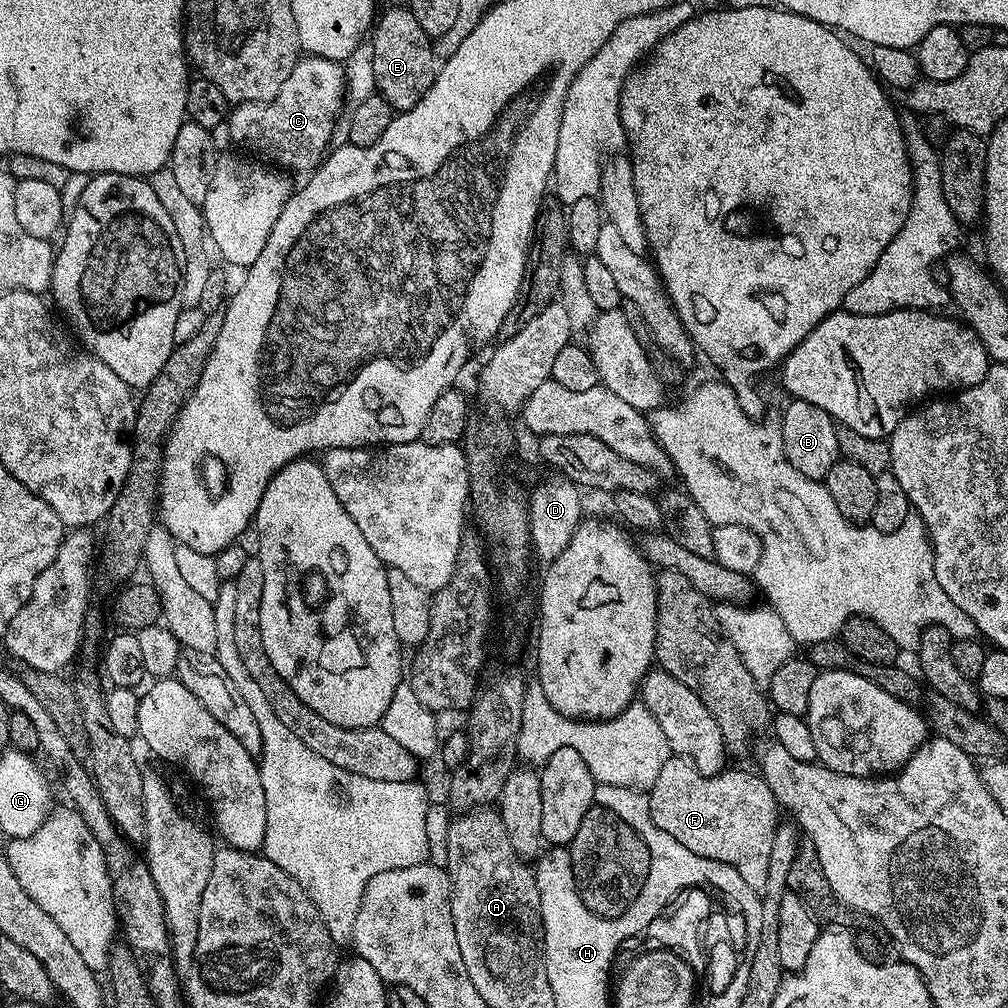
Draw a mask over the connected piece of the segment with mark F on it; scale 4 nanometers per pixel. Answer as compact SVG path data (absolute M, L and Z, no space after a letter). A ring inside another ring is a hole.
M673 754L647 798L654 826L666 830L694 854L734 866L745 889L760 894L769 873L778 805L764 777L752 772L725 770L717 776L704 776L683 756Z

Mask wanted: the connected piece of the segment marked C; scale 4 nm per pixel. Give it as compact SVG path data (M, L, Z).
M304 54L296 61L294 70L290 70L290 78L282 82L282 90L275 98L235 105L229 111L226 129L237 149L247 150L289 173L308 174L320 167L329 151L332 135L345 108L344 64Z

